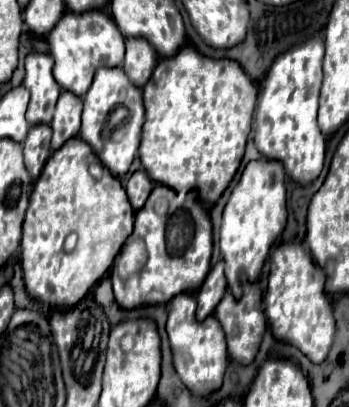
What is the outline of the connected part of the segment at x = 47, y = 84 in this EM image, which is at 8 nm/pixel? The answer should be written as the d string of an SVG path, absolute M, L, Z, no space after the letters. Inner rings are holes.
M28 53L24 85L30 91L26 111L28 123L50 123L60 87L52 77L52 57L48 57L48 53Z

